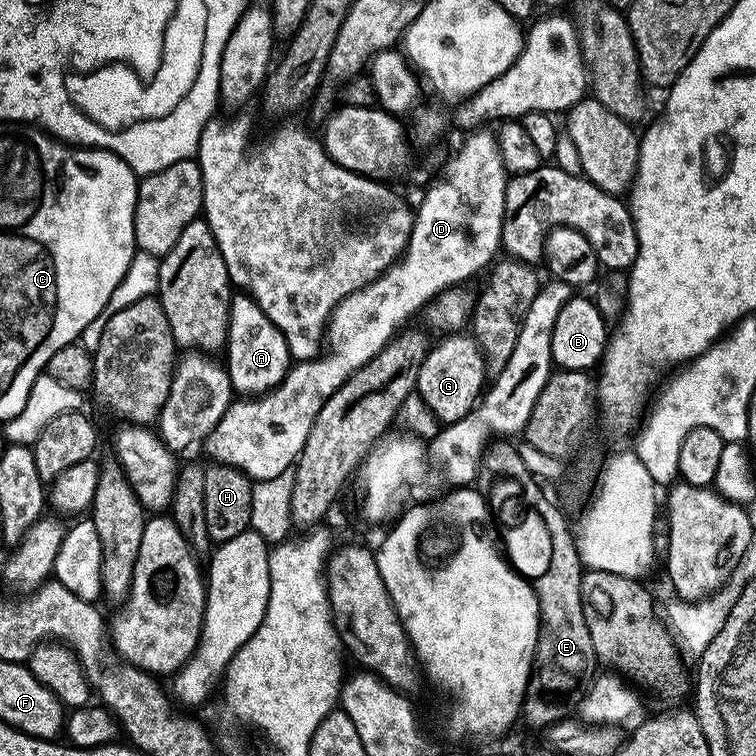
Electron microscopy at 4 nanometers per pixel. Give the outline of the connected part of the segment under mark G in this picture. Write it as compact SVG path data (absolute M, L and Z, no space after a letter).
M448 334L435 341L418 370L416 392L430 406L441 425L453 424L470 414L486 388L484 355L470 334Z

